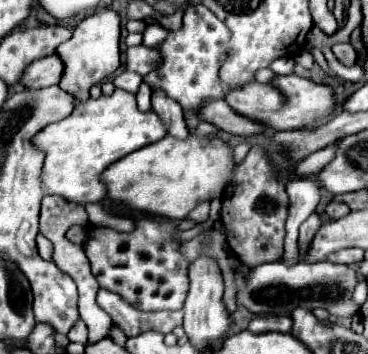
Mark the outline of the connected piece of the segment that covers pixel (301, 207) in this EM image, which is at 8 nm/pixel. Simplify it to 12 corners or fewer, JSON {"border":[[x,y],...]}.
{"border":[[290,179],[284,265],[298,263],[298,227],[314,213],[320,185]]}

